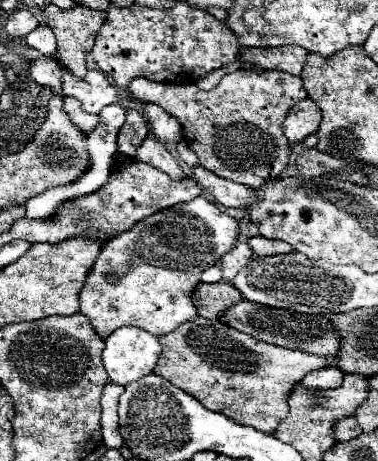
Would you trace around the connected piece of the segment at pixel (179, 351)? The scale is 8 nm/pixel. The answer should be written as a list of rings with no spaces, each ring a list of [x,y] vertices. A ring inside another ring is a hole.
[[[194,318],[182,326],[178,326],[174,332],[160,336],[162,354],[158,358],[158,364],[154,368],[154,374],[166,378],[170,384],[182,388],[190,396],[194,396],[200,404],[204,404],[208,410],[222,412],[230,420],[252,426],[260,432],[272,434],[276,426],[286,418],[288,414],[288,394],[292,392],[294,384],[298,384],[308,372],[328,366],[326,358],[306,354],[300,350],[288,350],[274,344],[260,342],[248,334],[242,334],[218,320],[206,320],[206,318]]]

